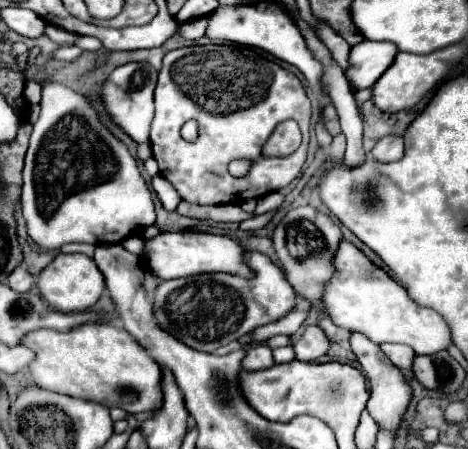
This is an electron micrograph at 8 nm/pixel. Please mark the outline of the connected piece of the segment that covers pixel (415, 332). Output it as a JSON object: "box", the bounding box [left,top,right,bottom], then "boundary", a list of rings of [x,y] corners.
{"box":[324,240,452,354],"boundary":[[[342,240],[336,258],[336,274],[326,284],[324,310],[332,316],[336,326],[350,332],[362,332],[372,342],[406,344],[416,354],[436,354],[452,344],[452,334],[446,320],[432,308],[410,302],[406,290],[394,282],[384,270],[376,268],[356,246]]]}

